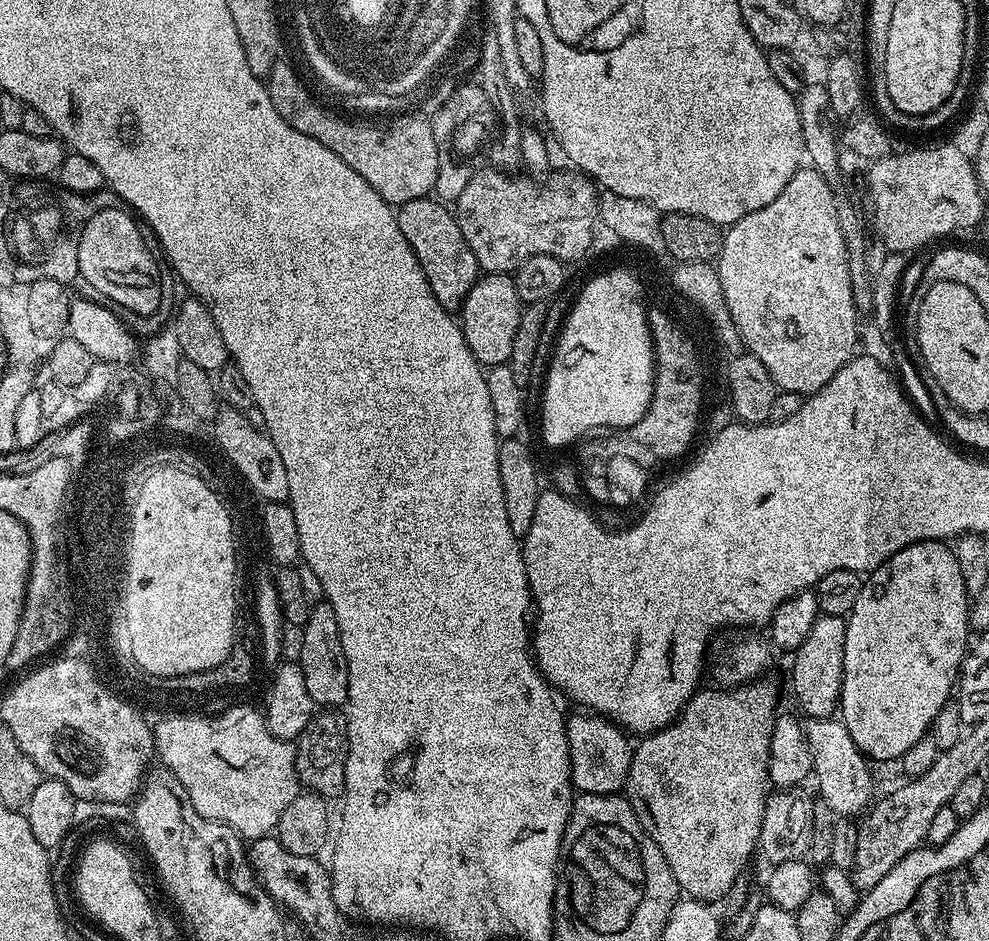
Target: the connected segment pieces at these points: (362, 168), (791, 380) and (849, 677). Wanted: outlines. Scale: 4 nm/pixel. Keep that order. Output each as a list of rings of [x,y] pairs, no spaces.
[[[275,64],[272,73],[266,77],[266,87],[270,102],[274,102],[274,110],[278,110],[294,130],[306,134],[306,138],[314,138],[314,142],[322,142],[326,150],[334,150],[350,170],[358,170],[358,174],[378,190],[387,204],[399,206],[414,202],[414,198],[428,196],[435,189],[442,148],[436,145],[437,133],[430,125],[408,121],[393,123],[386,128],[371,128],[368,124],[343,120],[327,112],[319,99],[308,100],[308,96],[304,96],[304,88],[292,80],[292,72],[288,72],[284,64]]]
[[[801,166],[786,182],[786,190],[770,202],[770,206],[762,206],[762,210],[754,210],[754,214],[746,214],[746,218],[738,218],[738,222],[727,225],[724,232],[724,241],[720,247],[720,255],[714,261],[714,267],[718,278],[722,282],[722,294],[726,294],[726,306],[730,306],[730,318],[734,318],[734,326],[738,326],[740,338],[744,341],[747,351],[766,366],[770,378],[776,383],[777,389],[786,392],[799,392],[811,394],[820,391],[834,374],[844,364],[852,359],[856,348],[856,318],[858,311],[854,302],[854,294],[851,292],[850,267],[847,261],[846,242],[842,238],[842,229],[836,217],[837,193],[827,184],[826,178],[813,166]]]
[[[923,540],[898,550],[861,583],[858,602],[846,617],[844,681],[838,716],[865,757],[899,761],[918,738],[929,735],[935,716],[957,687],[960,667],[970,647],[969,609],[970,593],[962,582],[955,551],[938,540]]]

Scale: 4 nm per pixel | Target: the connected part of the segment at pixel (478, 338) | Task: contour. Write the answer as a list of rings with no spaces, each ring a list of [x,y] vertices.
[[[484,274],[476,285],[466,294],[464,305],[458,313],[460,329],[464,331],[466,346],[482,366],[507,364],[510,350],[514,350],[514,334],[518,331],[518,322],[522,305],[518,298],[515,279],[508,274]]]

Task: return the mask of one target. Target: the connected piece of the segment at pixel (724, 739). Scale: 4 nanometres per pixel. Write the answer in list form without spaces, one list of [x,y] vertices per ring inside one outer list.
[[[757,678],[747,684],[729,687],[721,690],[719,687],[705,687],[697,690],[688,699],[688,705],[684,711],[676,717],[672,723],[667,724],[656,732],[649,732],[635,745],[632,761],[630,762],[630,774],[626,785],[626,799],[631,804],[638,822],[646,830],[646,834],[658,846],[662,858],[666,858],[666,866],[676,879],[676,887],[685,897],[705,902],[720,902],[730,886],[734,885],[734,880],[746,872],[748,859],[757,851],[759,842],[759,831],[762,830],[762,818],[764,804],[770,793],[770,781],[768,778],[768,759],[770,758],[770,738],[774,734],[774,722],[778,715],[776,703],[780,700],[780,692],[776,689],[776,684],[769,678]]]

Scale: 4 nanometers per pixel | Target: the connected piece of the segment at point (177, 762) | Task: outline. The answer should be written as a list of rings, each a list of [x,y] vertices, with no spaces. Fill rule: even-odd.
[[[238,706],[236,711],[232,712],[232,716],[228,716],[228,720],[217,720],[214,714],[207,714],[207,716],[164,716],[157,724],[154,724],[152,738],[154,752],[158,760],[160,756],[159,763],[172,771],[174,778],[178,778],[178,782],[182,782],[188,795],[188,801],[192,803],[194,810],[198,810],[198,814],[202,814],[202,818],[217,820],[220,824],[228,825],[229,828],[235,830],[237,836],[245,841],[259,840],[262,836],[275,833],[278,818],[282,818],[282,810],[286,810],[286,806],[290,806],[290,802],[294,802],[294,798],[301,795],[302,785],[296,773],[295,743],[291,740],[277,740],[275,736],[272,736],[263,715],[254,708]]]

